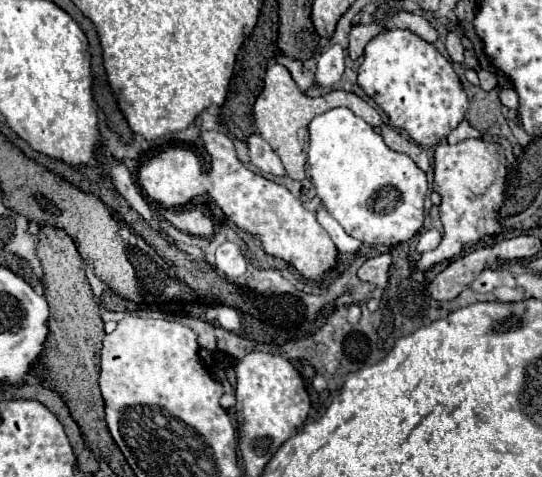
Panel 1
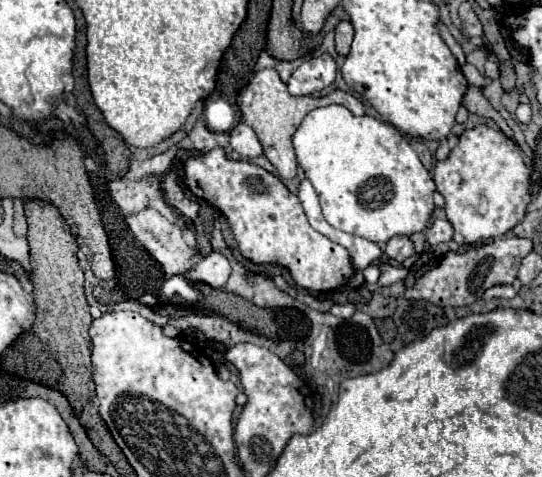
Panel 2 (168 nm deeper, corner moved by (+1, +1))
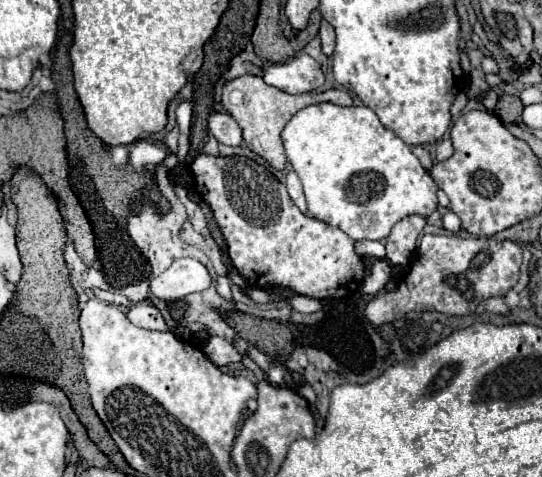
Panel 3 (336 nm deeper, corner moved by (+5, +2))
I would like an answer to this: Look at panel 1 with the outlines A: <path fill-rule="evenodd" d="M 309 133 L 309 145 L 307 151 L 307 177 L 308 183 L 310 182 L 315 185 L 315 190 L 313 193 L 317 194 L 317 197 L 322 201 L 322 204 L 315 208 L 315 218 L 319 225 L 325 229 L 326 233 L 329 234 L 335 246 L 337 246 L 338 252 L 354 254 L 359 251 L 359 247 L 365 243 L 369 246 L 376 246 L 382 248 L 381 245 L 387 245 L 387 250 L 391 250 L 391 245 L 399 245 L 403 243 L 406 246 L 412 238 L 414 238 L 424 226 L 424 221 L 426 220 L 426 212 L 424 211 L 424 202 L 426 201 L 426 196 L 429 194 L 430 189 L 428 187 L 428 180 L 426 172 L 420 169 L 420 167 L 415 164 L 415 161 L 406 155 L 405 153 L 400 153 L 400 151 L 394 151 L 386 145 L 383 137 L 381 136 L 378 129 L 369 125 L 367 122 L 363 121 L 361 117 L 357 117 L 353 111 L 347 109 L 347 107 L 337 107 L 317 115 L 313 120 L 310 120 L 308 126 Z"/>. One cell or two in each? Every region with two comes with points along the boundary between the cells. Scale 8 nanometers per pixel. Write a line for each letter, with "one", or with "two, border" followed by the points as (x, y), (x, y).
A: two, border (322, 203), (330, 216), (349, 235), (363, 242)

